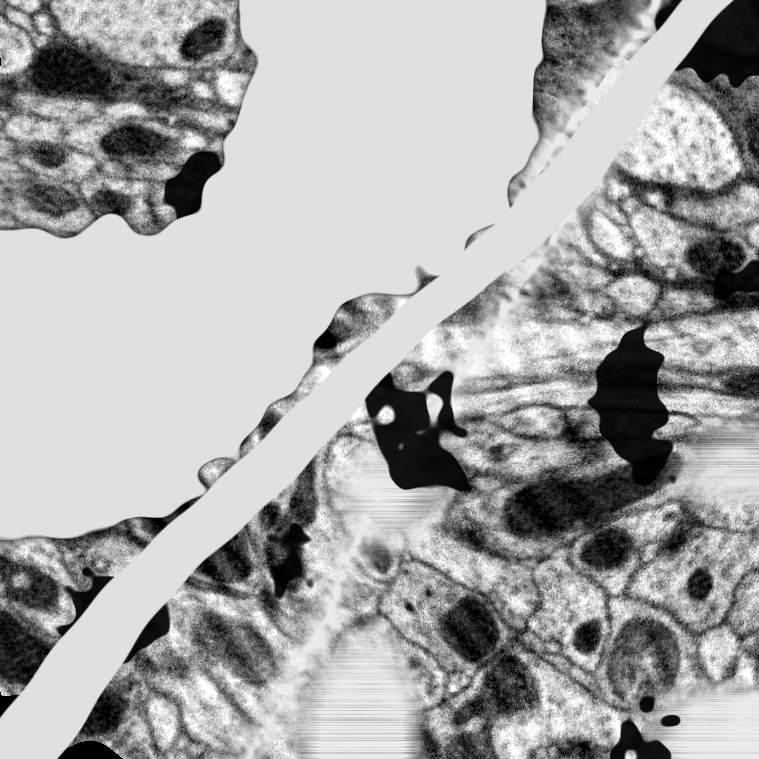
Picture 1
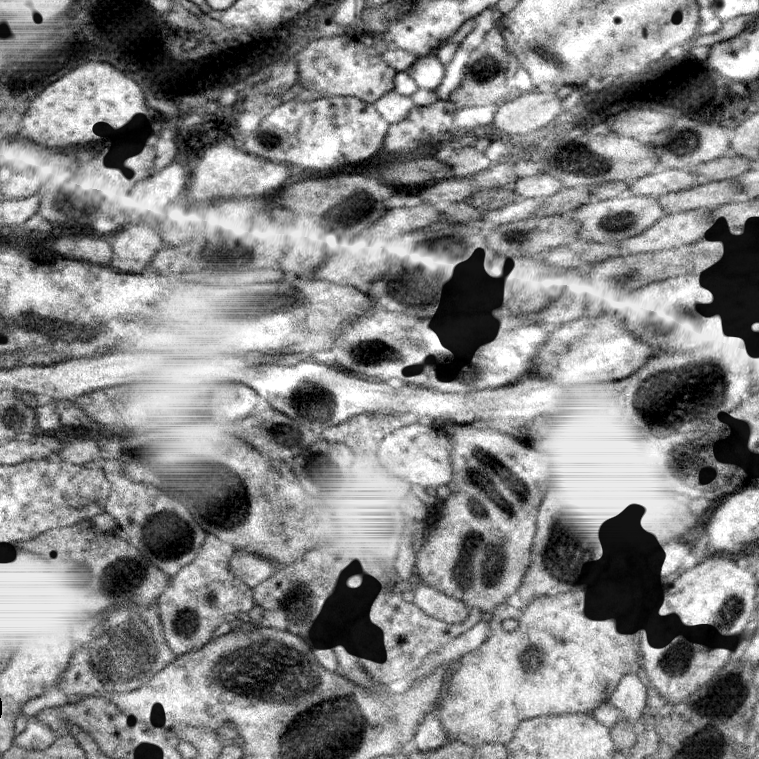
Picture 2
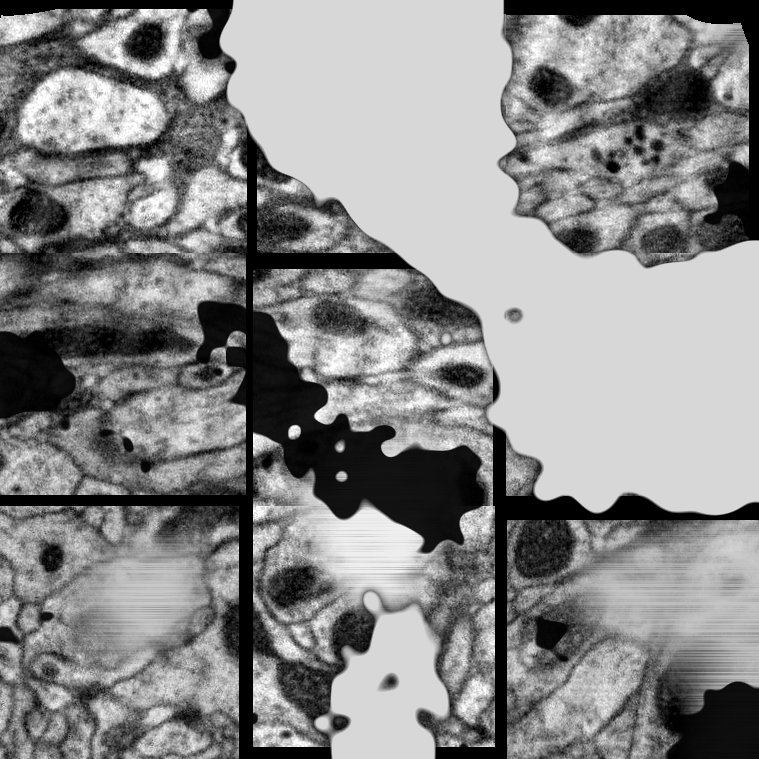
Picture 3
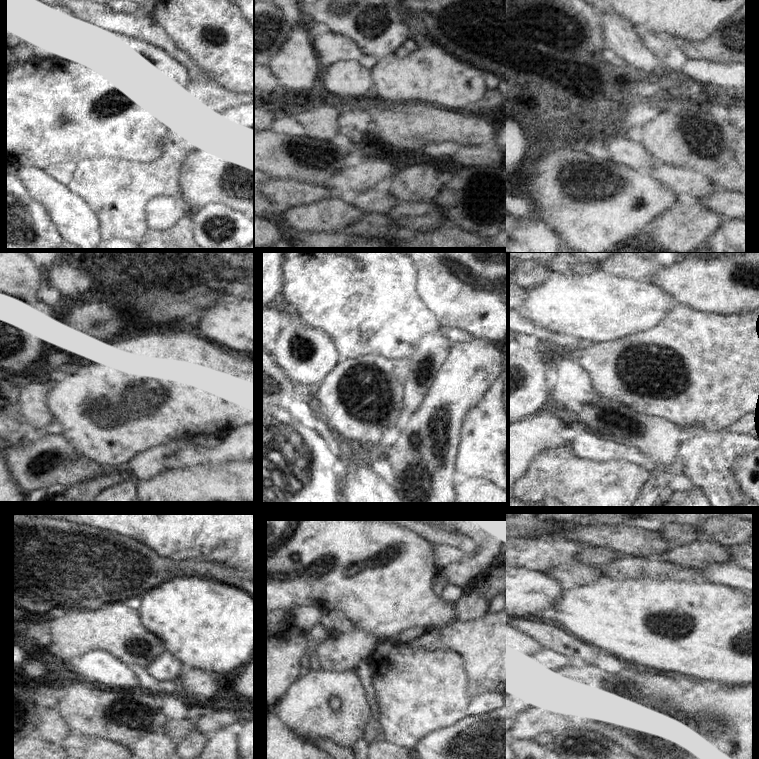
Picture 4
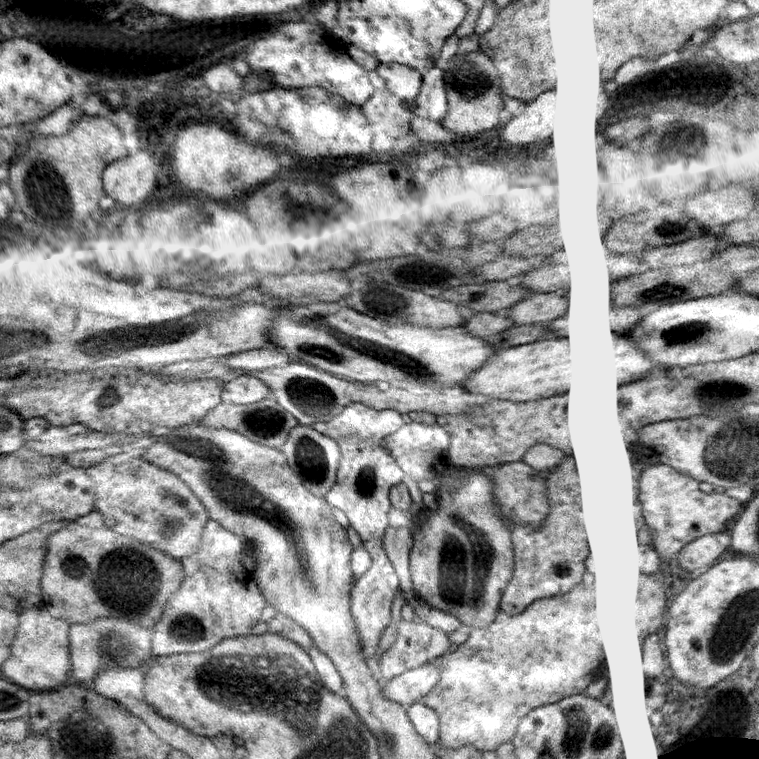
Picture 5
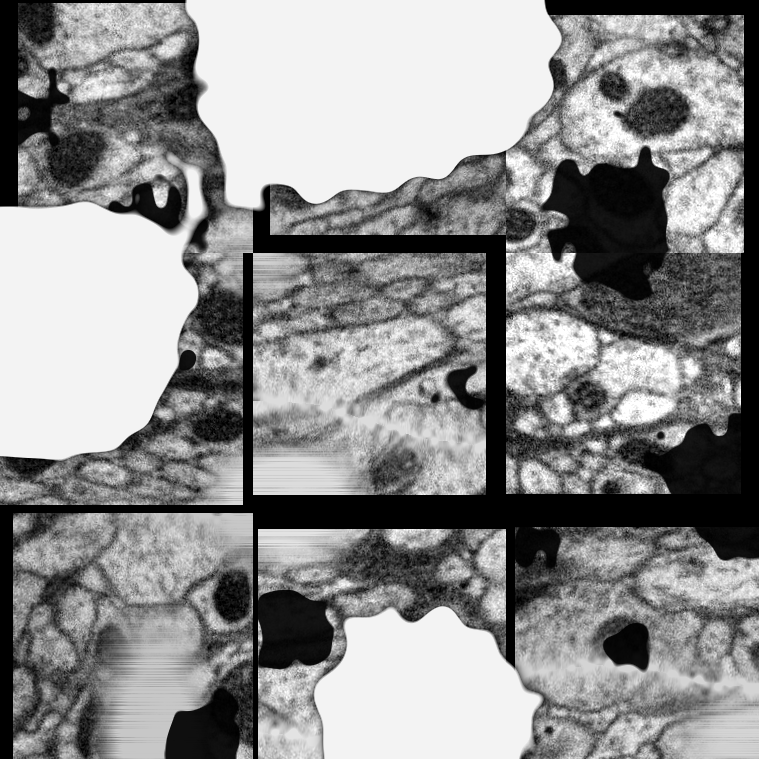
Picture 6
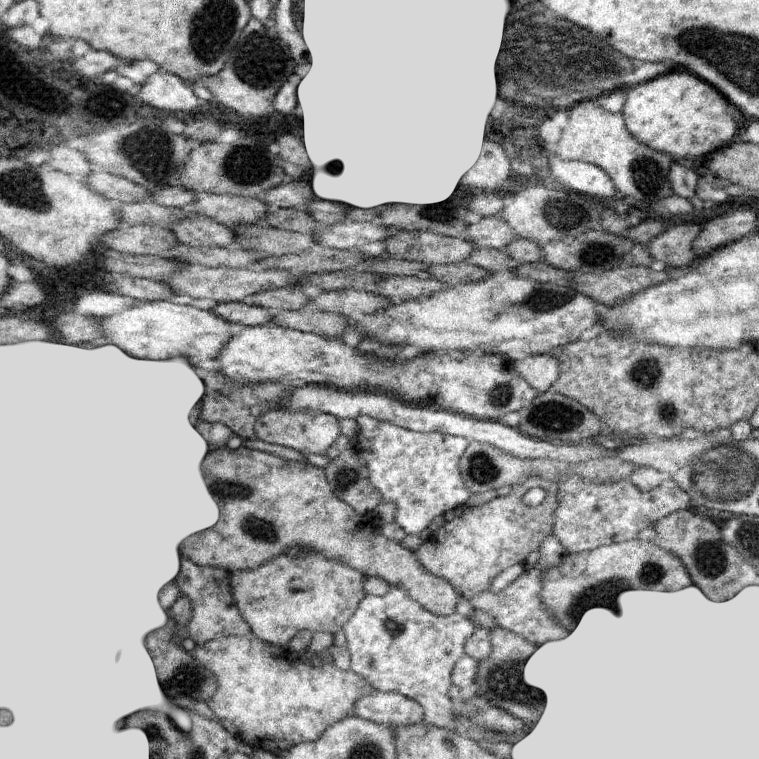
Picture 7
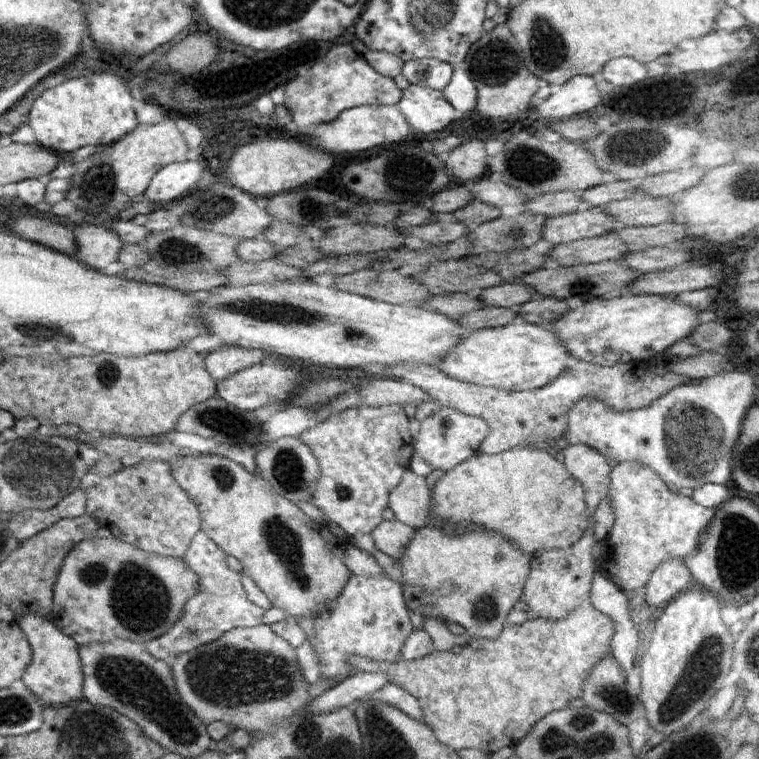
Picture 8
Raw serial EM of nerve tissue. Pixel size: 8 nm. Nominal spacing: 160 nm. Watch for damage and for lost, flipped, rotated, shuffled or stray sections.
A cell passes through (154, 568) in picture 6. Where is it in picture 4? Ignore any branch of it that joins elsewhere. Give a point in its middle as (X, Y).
(367, 304)

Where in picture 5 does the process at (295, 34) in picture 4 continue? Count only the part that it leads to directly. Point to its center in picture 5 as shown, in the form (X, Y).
(388, 114)

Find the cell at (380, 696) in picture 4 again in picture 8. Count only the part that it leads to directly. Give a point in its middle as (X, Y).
(370, 620)

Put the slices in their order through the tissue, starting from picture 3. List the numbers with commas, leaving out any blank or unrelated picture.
3, 1, 2, 5, 8, 7, 6, 4

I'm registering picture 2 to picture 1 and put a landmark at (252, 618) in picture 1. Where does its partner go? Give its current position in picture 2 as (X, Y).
(533, 610)

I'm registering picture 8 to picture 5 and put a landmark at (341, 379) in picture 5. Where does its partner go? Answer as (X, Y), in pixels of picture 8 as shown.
(339, 376)

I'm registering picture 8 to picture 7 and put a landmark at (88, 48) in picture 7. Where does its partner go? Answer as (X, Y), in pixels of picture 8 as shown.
(670, 48)

